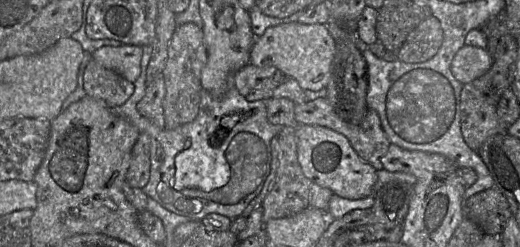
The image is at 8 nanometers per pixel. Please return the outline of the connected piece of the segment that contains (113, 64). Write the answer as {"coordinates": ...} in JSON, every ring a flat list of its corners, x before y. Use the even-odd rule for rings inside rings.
{"coordinates":[[121,45,102,46,91,54,98,64,134,83,140,75,142,52,141,46]]}

